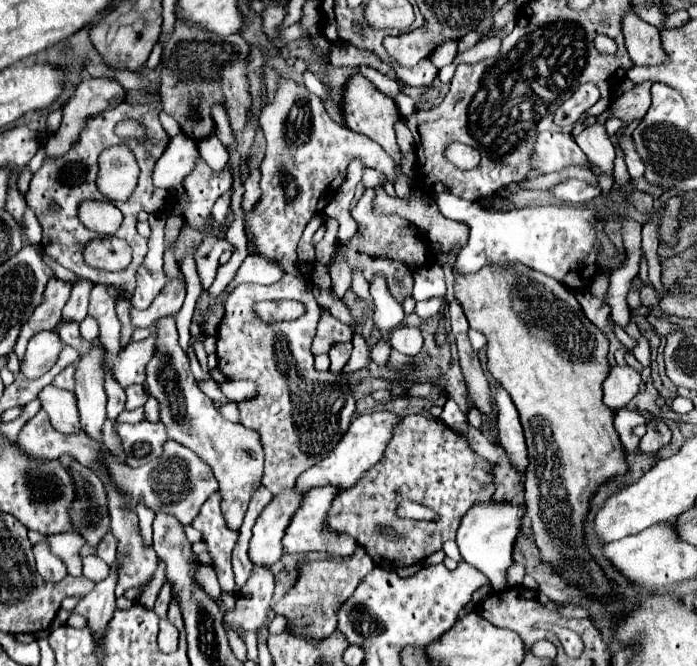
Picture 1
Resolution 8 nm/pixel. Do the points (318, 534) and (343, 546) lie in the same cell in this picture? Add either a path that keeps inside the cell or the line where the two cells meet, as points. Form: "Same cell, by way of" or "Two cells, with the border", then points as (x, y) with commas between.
Same cell, by way of (328, 543)

